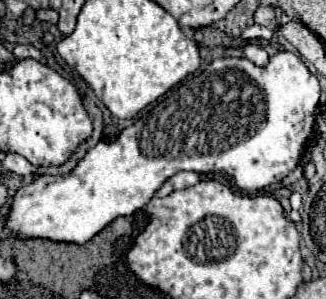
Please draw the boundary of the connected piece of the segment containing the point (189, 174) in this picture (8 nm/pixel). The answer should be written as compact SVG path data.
M178 171L176 175L172 175L170 179L164 181L164 185L156 191L158 197L166 197L168 193L176 191L176 189L186 189L186 187L192 187L200 181L200 173L194 173L194 171Z

